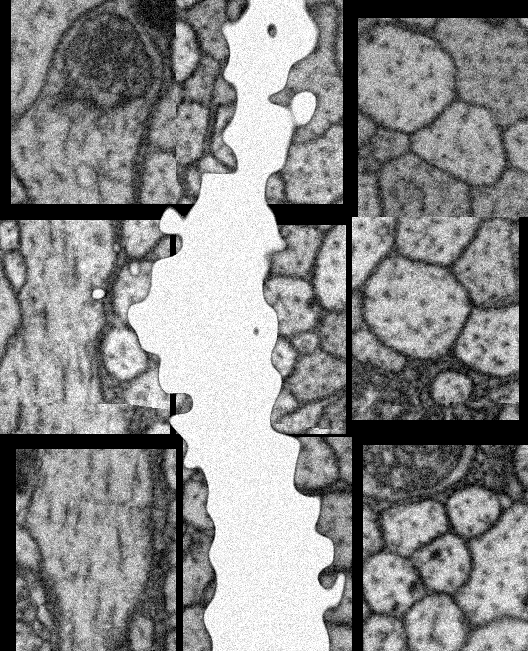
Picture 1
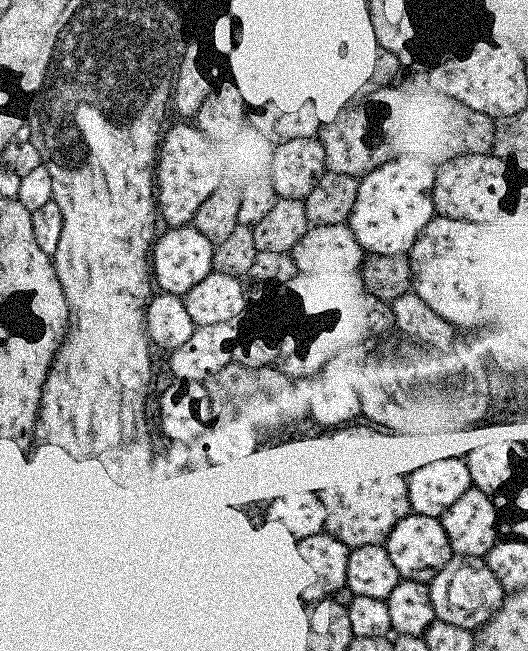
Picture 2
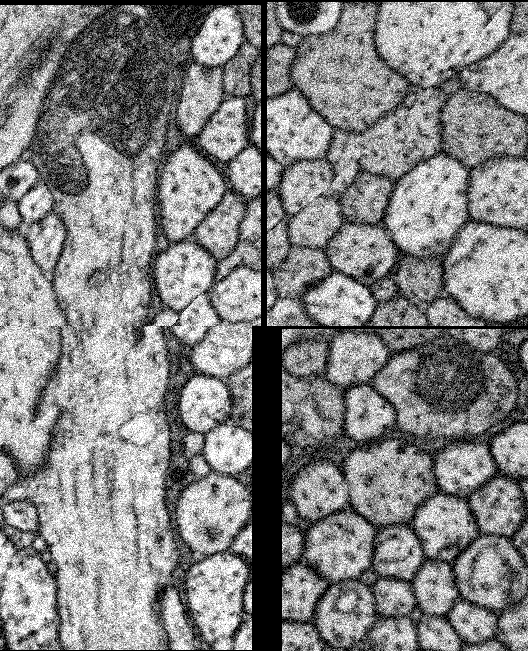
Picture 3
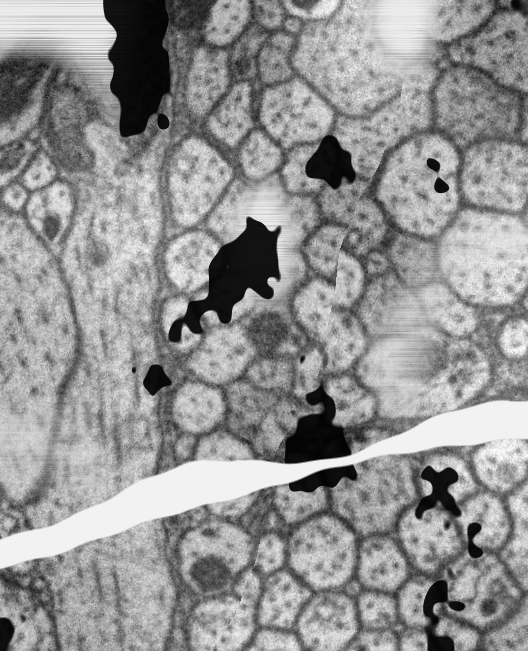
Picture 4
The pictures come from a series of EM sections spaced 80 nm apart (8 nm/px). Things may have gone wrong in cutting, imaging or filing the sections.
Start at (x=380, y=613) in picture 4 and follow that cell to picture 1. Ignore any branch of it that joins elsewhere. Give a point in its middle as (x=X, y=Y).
(x=336, y=642)

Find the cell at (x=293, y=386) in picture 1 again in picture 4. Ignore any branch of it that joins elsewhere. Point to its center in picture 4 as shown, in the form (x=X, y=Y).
(x=388, y=307)

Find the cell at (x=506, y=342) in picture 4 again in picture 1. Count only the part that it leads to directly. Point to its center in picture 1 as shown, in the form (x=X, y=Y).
(x=450, y=389)

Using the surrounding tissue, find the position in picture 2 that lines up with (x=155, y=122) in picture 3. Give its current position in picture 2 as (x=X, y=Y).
(x=155, y=101)

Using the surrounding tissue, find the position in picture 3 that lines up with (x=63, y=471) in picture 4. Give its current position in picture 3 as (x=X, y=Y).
(x=74, y=459)

